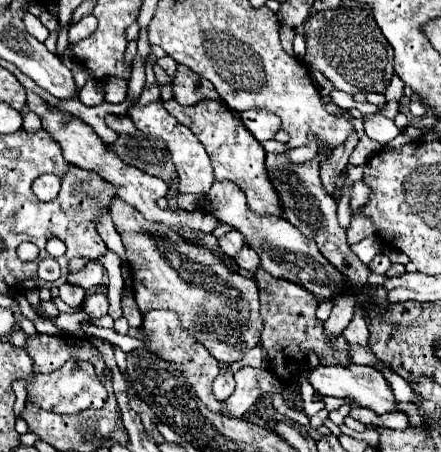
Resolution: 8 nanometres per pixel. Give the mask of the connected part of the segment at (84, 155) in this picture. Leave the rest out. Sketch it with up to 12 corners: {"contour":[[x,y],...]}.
{"contour":[[34,91],[28,109],[72,165],[100,173],[148,221],[212,233],[208,211],[164,211],[168,185],[126,165],[96,131]]}

